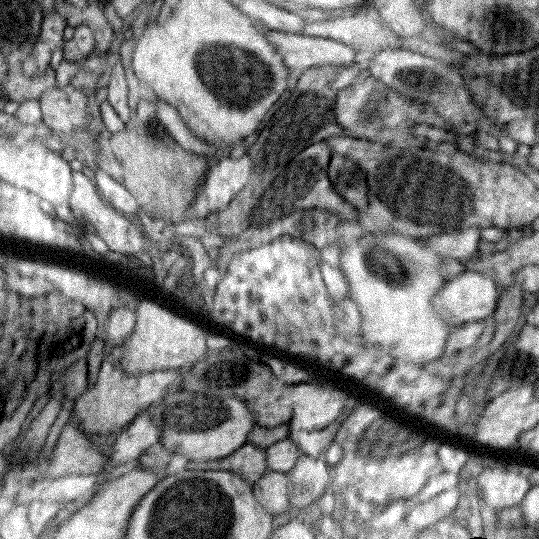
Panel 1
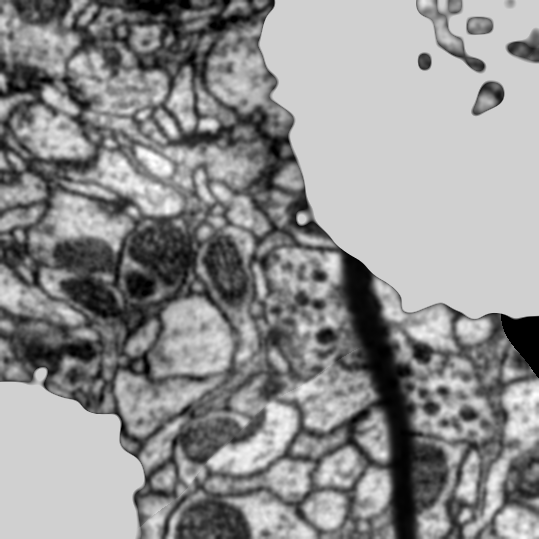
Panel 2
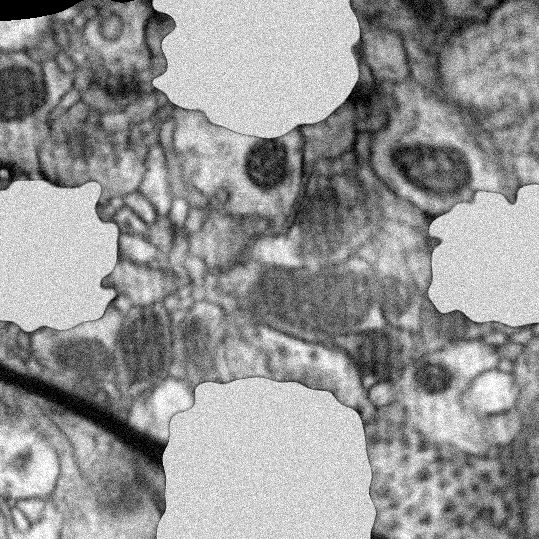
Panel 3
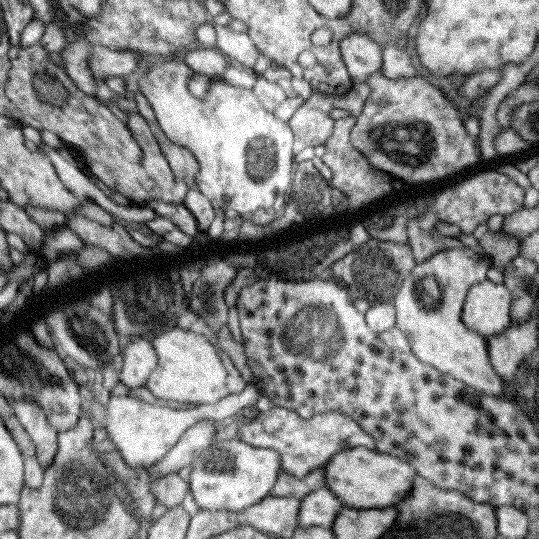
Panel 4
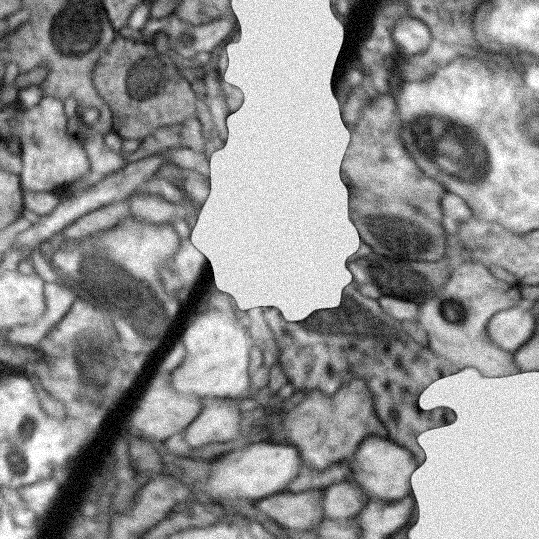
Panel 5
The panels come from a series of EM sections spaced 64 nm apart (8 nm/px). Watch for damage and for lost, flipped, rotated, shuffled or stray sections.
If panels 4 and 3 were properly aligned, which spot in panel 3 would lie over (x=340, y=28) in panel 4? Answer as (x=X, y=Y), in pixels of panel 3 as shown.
(x=366, y=30)

